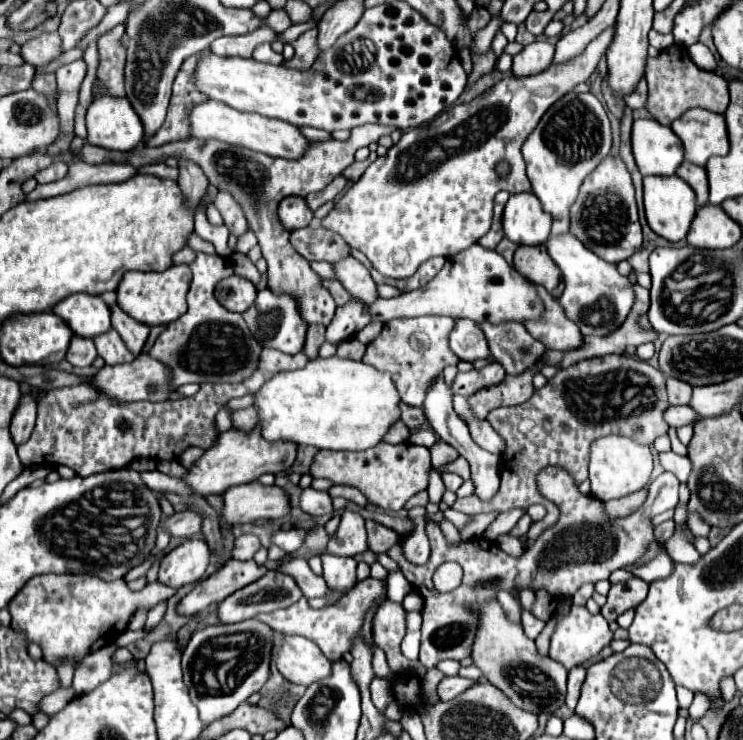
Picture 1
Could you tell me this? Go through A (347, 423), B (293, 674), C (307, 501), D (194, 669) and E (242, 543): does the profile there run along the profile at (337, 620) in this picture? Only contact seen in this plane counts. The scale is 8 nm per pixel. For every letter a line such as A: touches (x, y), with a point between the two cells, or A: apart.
A: apart
B: touches (311, 640)
C: apart
D: touches (266, 624)
E: apart

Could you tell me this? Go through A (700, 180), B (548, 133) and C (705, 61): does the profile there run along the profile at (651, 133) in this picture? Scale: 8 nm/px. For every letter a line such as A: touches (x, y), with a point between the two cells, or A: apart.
A: touches (678, 167)
B: apart
C: apart

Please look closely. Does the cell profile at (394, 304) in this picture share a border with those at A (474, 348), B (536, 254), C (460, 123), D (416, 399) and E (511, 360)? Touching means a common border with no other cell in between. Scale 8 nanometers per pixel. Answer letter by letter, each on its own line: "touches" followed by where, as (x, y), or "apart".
A: touches (466, 318)
B: touches (522, 275)
C: touches (462, 250)
D: touches (420, 315)
E: touches (500, 322)

